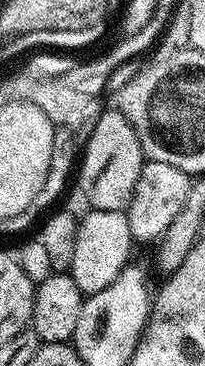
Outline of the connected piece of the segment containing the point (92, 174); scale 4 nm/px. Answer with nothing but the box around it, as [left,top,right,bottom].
[79,108,147,210]

